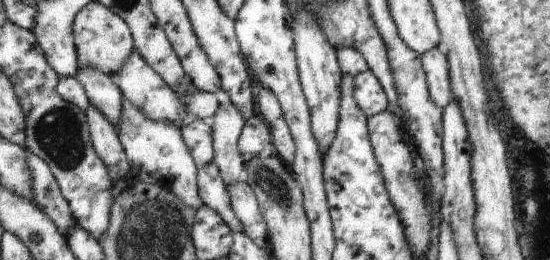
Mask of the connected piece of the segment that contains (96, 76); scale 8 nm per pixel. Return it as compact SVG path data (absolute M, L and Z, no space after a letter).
M91 67L79 68L75 77L85 89L90 105L117 130L125 98L116 85L115 77Z

